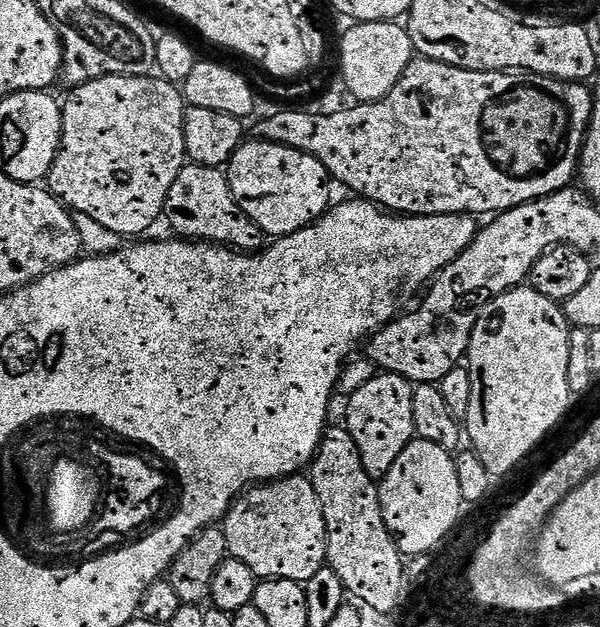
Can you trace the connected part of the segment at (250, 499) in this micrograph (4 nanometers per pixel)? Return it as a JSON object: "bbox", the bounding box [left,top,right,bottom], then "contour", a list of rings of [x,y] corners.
{"bbox":[224,475,328,582],"contour":[[[305,475],[286,476],[282,480],[272,480],[261,486],[251,487],[242,493],[231,505],[224,521],[229,555],[244,562],[262,580],[297,580],[308,582],[328,564],[328,538],[326,518],[322,503],[314,488],[313,479]]]}

